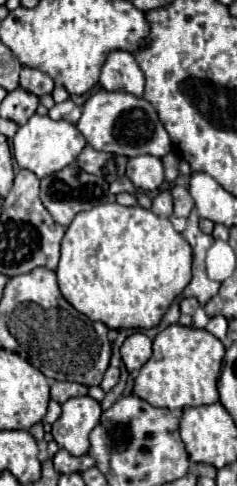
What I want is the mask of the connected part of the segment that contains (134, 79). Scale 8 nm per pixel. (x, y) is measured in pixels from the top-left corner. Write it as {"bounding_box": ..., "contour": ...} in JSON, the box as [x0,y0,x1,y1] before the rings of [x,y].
{"bounding_box":[99,51,145,97],"contour":[[[113,51],[101,69],[99,85],[109,91],[121,91],[131,93],[135,97],[143,97],[145,75],[131,53]]]}

